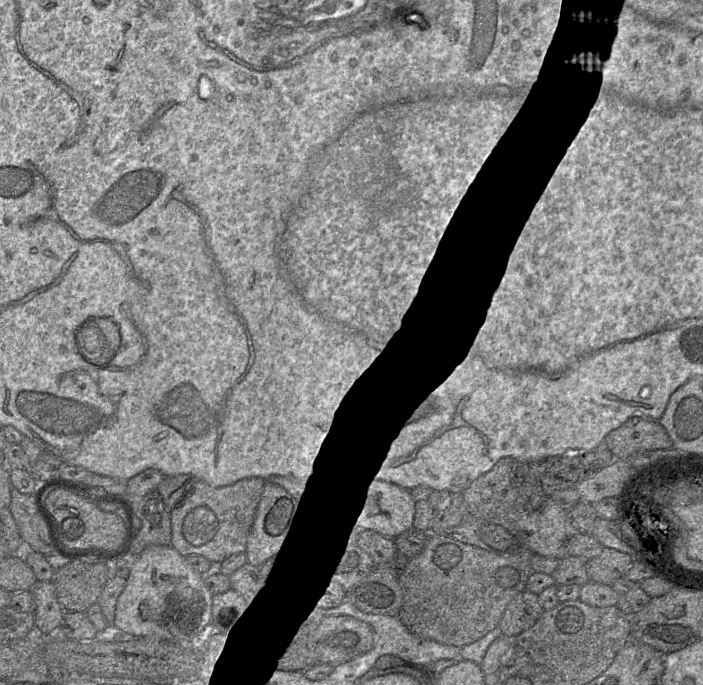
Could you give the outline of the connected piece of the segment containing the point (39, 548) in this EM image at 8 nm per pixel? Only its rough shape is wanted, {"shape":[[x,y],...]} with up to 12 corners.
{"shape":[[11,485],[9,509],[24,549],[43,555],[59,544],[37,495]]}

